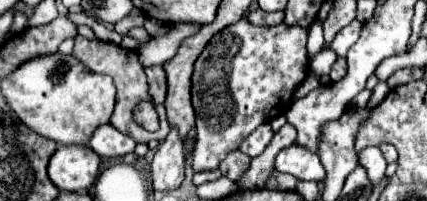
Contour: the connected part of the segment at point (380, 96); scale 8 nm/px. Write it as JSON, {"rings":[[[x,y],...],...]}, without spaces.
{"rings":[[[378,82],[378,84],[376,84],[376,88],[372,90],[372,96],[370,96],[370,100],[368,100],[366,108],[374,108],[374,106],[378,106],[378,104],[384,100],[384,96],[386,96],[388,92],[390,92],[388,84],[386,84],[386,82]]]}

